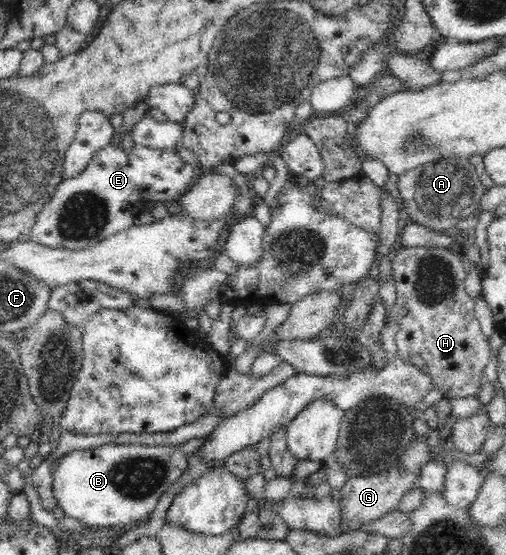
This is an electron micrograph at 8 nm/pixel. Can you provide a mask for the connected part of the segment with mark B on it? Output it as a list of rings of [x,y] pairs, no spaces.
[[[106,444],[72,451],[56,462],[53,473],[53,490],[58,513],[78,519],[90,528],[128,527],[149,517],[160,497],[182,477],[187,467],[188,456],[182,448],[173,444],[154,447],[142,444]]]

